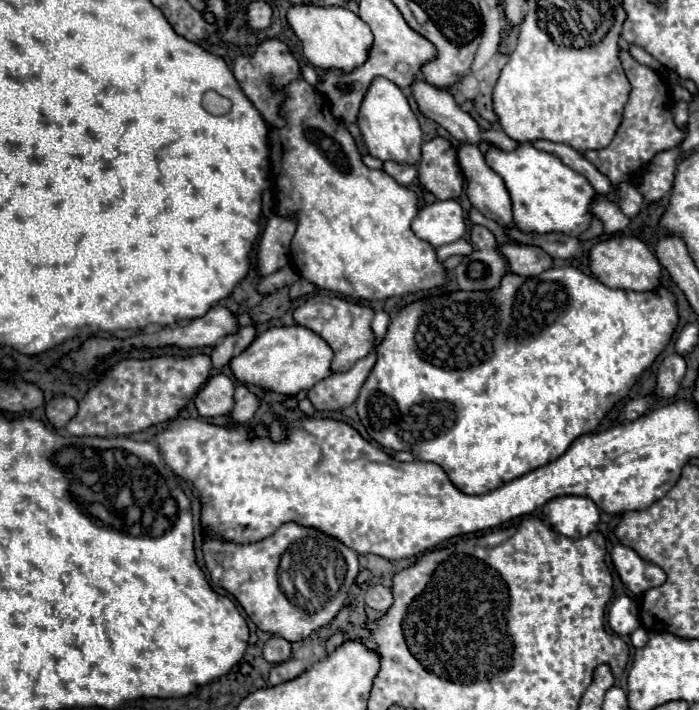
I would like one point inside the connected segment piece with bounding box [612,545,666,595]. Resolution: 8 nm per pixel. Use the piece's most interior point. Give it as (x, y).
(638, 575)

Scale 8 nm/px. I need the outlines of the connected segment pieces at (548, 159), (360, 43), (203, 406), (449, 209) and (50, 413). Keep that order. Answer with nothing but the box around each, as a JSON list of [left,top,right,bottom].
[[486,143,594,237],[286,5,372,69],[194,373,234,417],[412,201,466,249],[46,397,78,429]]

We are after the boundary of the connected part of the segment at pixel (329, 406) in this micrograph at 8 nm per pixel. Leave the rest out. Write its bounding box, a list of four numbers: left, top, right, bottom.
[308,351,376,411]

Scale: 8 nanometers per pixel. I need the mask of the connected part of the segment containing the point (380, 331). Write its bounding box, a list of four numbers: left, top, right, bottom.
[372,311,390,343]

